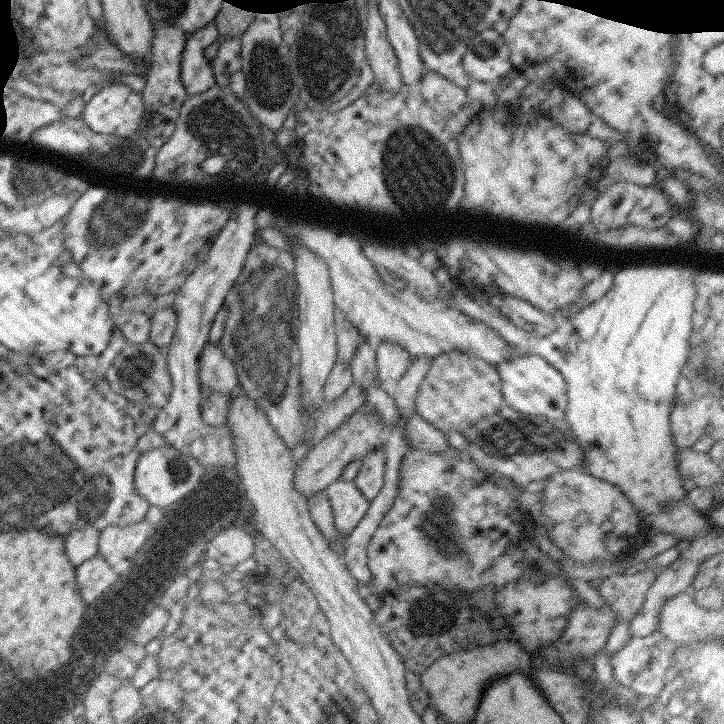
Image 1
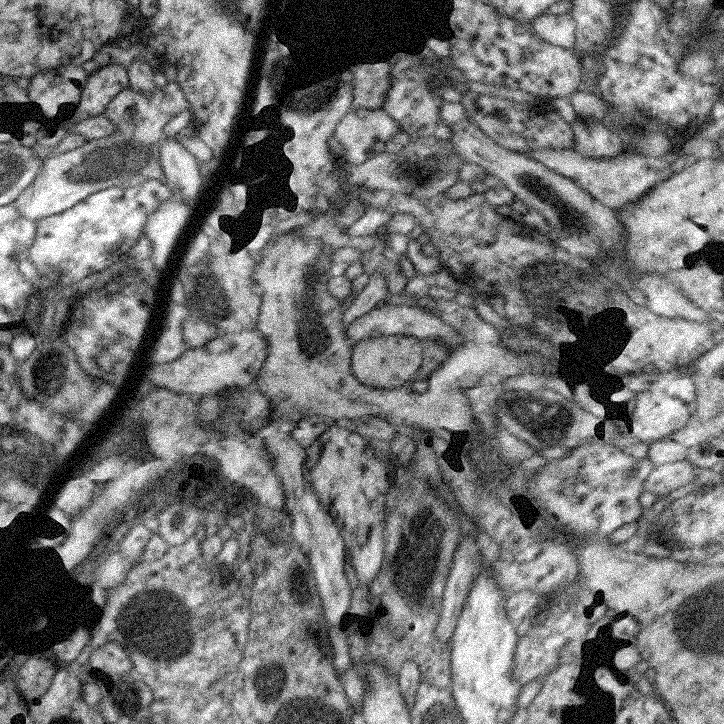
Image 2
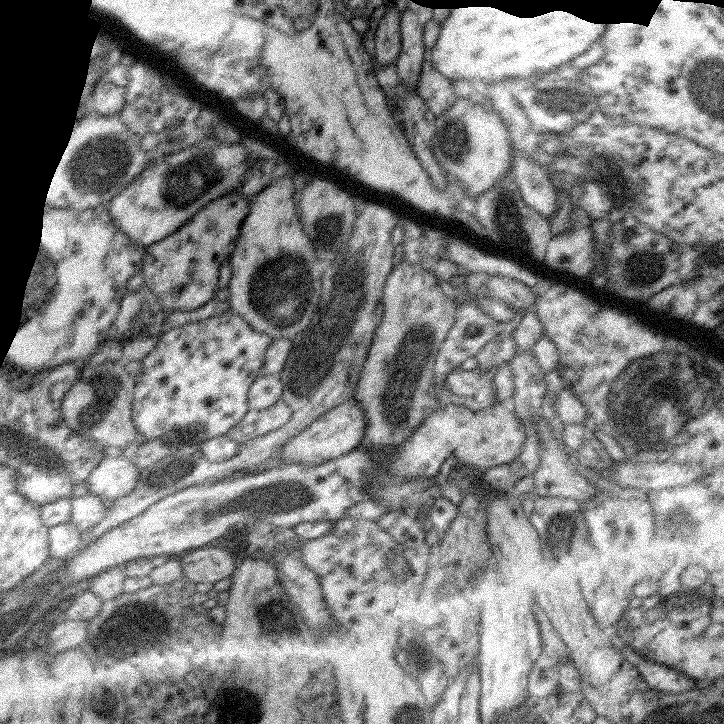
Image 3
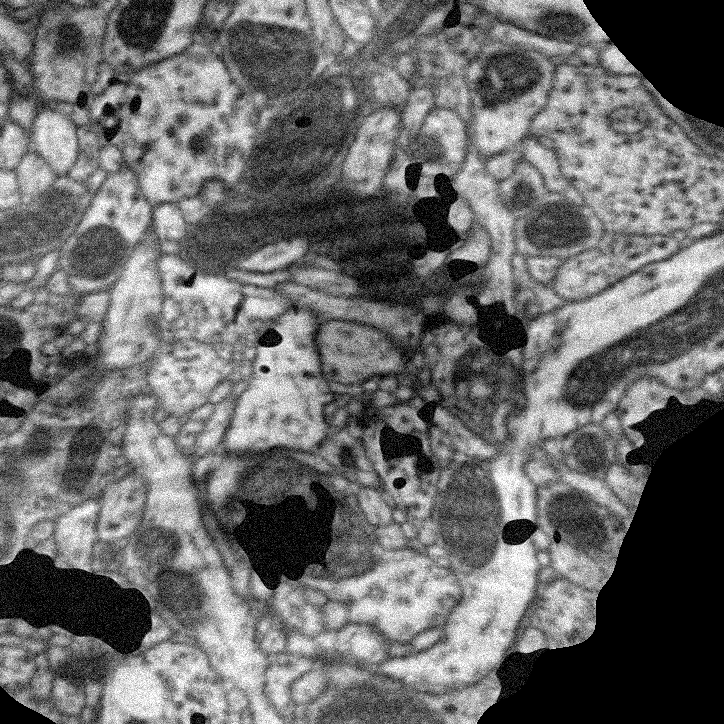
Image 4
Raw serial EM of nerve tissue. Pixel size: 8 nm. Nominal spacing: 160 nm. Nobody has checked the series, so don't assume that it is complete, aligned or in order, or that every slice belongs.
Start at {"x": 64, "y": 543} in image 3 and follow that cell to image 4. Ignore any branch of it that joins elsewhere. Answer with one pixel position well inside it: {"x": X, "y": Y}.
{"x": 1, "y": 189}

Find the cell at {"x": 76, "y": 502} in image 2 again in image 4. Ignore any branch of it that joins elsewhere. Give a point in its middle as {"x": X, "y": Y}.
{"x": 32, "y": 177}

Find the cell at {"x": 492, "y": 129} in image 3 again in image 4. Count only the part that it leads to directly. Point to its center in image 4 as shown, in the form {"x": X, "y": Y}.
{"x": 506, "y": 82}

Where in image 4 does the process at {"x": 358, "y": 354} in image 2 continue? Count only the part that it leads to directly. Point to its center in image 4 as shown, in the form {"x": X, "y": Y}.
{"x": 352, "y": 351}

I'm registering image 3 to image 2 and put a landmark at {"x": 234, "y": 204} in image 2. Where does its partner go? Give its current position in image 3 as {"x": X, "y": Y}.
{"x": 368, "y": 270}

